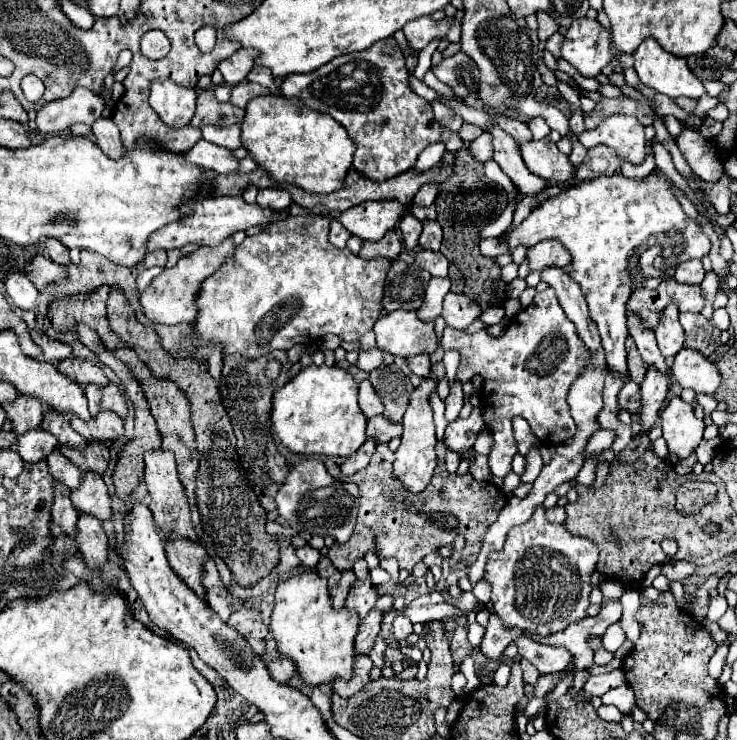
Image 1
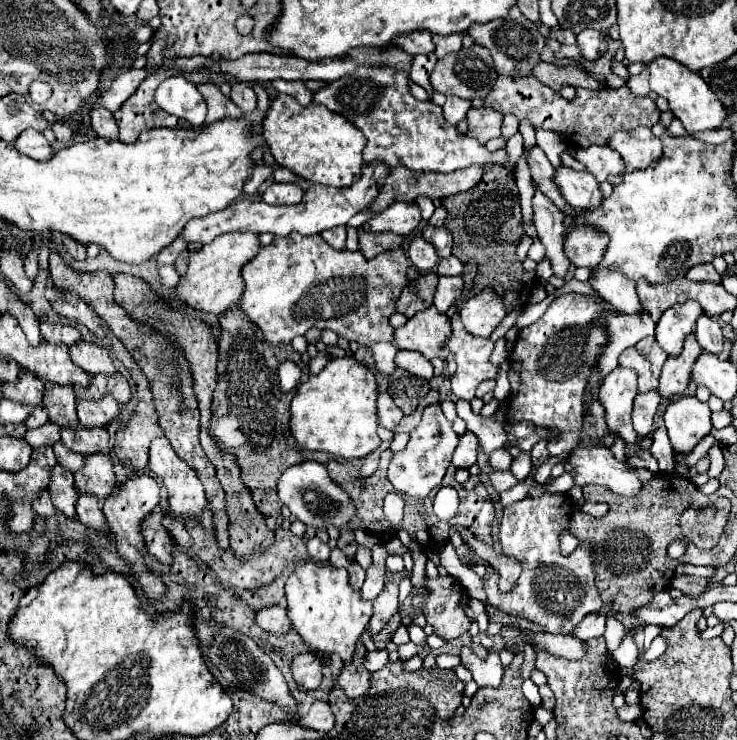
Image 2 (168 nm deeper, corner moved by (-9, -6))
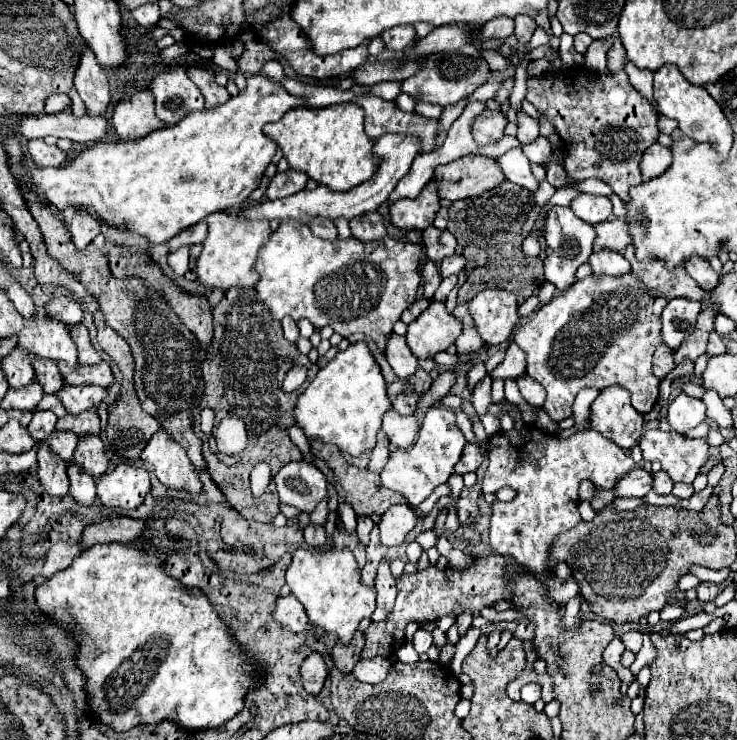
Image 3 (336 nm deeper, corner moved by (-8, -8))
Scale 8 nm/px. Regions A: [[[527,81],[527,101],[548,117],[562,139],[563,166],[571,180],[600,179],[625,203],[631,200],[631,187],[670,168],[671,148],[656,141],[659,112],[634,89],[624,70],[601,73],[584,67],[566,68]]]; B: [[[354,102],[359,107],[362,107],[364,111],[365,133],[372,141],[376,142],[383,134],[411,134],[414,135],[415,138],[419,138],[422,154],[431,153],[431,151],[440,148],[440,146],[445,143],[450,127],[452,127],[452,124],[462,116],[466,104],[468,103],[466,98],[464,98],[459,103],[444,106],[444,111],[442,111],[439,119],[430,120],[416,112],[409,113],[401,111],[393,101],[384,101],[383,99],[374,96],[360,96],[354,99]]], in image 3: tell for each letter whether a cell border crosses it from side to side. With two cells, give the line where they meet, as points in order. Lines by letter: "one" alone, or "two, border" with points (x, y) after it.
A: two, border (656, 142), (653, 142), (642, 153), (640, 171), (644, 180)
B: two, border (437, 119), (436, 133), (436, 147)

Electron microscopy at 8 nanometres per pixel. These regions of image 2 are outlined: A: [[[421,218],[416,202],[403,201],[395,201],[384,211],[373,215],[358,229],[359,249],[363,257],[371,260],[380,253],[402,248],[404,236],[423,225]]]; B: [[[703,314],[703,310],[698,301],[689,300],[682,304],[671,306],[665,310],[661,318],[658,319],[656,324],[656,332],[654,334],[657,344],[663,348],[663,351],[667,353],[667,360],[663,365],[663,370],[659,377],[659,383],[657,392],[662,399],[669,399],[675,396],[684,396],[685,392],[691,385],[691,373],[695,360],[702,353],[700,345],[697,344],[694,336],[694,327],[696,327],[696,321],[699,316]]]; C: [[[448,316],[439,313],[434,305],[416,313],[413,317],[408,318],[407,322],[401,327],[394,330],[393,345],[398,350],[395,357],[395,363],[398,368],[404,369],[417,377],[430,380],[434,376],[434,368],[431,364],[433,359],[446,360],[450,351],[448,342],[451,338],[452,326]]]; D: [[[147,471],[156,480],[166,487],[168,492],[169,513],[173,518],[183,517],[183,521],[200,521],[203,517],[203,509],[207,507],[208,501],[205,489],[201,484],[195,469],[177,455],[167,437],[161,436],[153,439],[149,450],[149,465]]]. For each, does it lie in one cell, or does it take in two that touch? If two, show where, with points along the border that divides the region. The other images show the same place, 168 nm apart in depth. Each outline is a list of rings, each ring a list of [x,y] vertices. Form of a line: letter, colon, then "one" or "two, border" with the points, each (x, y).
A: two, border (362, 228), (375, 232), (395, 232), (403, 236)
B: two, border (693, 333), (683, 341), (681, 351), (676, 355), (667, 356)
C: two, border (398, 350), (416, 350), (430, 360)
D: one

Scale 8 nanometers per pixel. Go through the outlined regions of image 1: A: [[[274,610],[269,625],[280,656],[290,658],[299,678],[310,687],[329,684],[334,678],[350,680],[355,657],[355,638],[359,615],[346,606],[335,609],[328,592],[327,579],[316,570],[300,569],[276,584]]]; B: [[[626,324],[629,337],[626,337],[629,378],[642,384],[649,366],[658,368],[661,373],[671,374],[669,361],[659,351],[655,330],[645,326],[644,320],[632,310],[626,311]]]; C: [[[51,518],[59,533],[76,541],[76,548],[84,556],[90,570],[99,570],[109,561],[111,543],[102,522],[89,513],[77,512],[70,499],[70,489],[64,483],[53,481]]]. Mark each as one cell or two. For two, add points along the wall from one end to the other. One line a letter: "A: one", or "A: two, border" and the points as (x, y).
A: one
B: two, border (629, 337), (634, 341), (634, 345), (641, 358), (649, 365)
C: two, border (78, 512), (75, 525), (74, 538)

